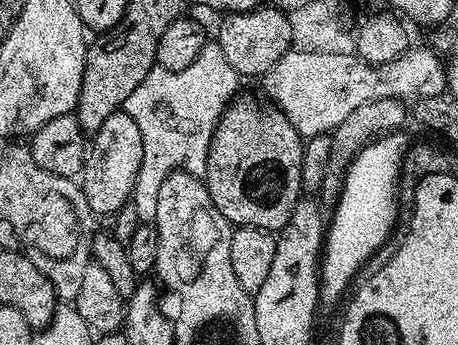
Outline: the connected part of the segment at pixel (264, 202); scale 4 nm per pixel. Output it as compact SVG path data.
M242 95L232 99L230 105L224 109L211 138L205 176L207 192L211 204L227 218L228 223L235 227L256 227L262 231L278 233L289 221L301 198L301 157L305 140L297 133L297 129L293 129L282 111L271 105L262 107L257 100Z

